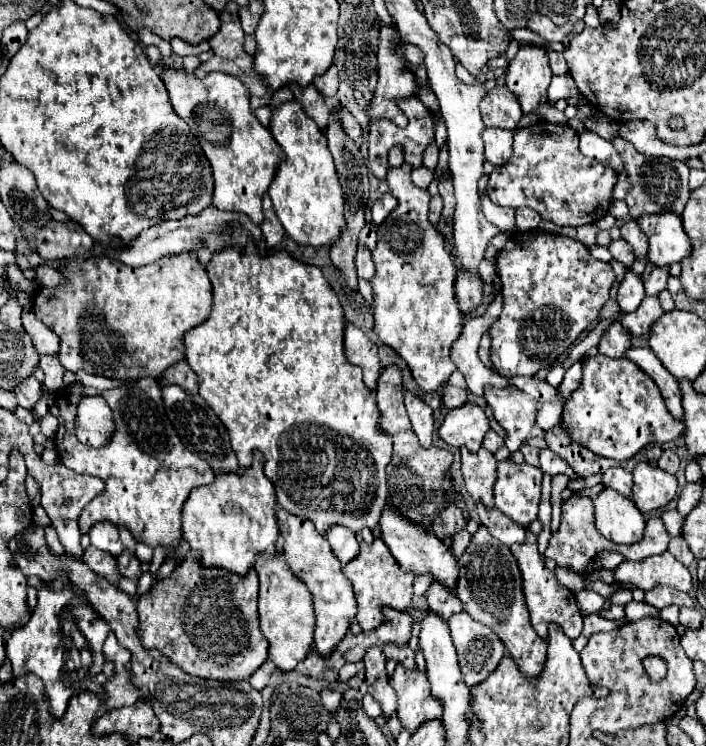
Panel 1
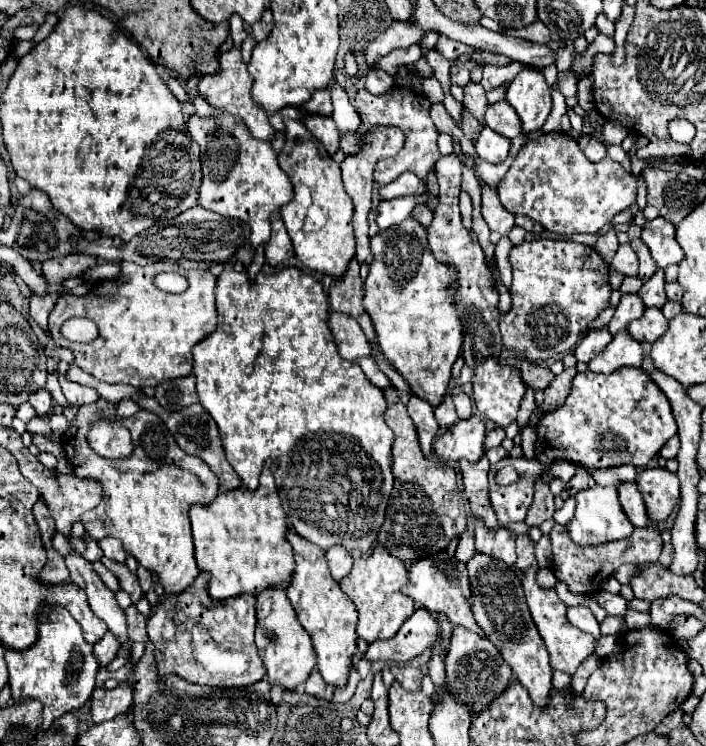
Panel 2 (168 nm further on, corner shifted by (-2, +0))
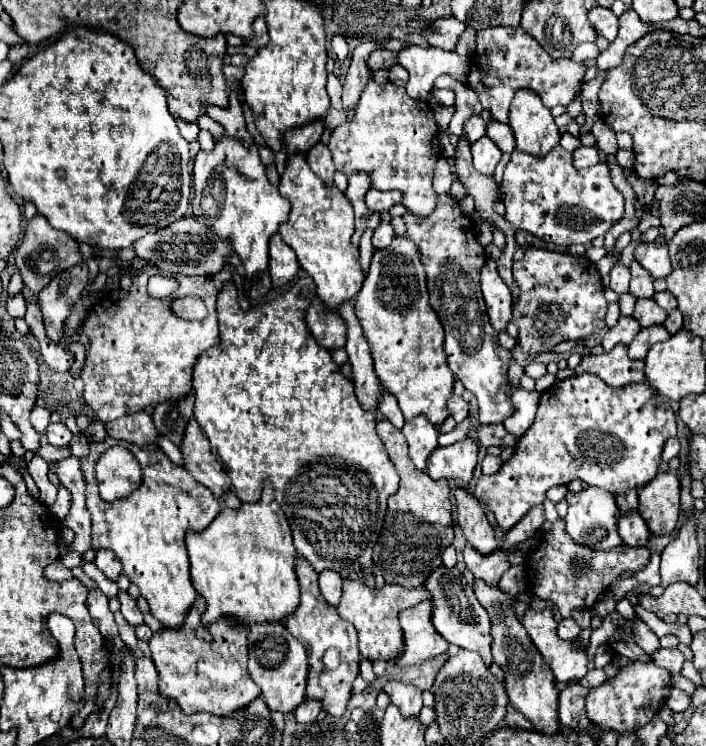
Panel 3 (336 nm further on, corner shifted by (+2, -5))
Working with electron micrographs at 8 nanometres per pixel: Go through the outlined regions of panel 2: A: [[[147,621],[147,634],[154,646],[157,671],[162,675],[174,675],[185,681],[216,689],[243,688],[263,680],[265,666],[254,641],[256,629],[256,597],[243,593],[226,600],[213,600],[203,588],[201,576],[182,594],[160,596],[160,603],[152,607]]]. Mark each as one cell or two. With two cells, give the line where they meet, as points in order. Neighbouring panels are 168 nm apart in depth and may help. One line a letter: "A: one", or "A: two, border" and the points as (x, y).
A: one

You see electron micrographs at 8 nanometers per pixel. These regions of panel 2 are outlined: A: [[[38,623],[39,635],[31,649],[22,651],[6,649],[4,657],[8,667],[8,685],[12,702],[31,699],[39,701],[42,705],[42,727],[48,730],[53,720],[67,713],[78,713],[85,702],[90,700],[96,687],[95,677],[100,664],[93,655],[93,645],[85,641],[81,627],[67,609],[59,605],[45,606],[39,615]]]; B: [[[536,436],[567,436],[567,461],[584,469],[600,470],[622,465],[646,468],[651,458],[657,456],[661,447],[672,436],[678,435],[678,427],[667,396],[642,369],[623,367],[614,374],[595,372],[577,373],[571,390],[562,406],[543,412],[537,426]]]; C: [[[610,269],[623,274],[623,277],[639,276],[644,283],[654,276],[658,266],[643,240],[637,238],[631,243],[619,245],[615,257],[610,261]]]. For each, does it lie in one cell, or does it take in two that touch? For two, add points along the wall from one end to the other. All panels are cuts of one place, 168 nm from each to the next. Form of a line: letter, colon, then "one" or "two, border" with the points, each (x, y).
A: one
B: one
C: two, border (630, 243), (630, 247), (637, 257), (637, 275)

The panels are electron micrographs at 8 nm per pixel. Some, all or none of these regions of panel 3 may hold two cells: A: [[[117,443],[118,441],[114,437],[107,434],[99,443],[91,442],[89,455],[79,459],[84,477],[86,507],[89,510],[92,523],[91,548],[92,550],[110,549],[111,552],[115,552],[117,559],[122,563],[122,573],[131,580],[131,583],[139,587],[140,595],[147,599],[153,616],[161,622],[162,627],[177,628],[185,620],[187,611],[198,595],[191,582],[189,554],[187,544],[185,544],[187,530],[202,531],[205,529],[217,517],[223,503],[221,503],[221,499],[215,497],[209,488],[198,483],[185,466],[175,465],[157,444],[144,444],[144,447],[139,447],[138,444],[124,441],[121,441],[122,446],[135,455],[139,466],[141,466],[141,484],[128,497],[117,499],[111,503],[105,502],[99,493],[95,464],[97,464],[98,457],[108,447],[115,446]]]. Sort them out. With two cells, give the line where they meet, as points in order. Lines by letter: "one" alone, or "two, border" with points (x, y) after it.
A: one

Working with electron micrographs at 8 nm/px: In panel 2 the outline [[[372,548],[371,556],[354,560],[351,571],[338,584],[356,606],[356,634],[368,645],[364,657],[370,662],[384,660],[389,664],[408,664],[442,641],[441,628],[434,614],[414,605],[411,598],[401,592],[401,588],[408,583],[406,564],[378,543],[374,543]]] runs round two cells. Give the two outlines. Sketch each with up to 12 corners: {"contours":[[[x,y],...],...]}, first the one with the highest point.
{"contours":[[[378,543],[338,583],[367,645],[417,607],[406,564]],[[416,607],[393,638],[364,657],[404,665],[442,641],[434,614]]]}

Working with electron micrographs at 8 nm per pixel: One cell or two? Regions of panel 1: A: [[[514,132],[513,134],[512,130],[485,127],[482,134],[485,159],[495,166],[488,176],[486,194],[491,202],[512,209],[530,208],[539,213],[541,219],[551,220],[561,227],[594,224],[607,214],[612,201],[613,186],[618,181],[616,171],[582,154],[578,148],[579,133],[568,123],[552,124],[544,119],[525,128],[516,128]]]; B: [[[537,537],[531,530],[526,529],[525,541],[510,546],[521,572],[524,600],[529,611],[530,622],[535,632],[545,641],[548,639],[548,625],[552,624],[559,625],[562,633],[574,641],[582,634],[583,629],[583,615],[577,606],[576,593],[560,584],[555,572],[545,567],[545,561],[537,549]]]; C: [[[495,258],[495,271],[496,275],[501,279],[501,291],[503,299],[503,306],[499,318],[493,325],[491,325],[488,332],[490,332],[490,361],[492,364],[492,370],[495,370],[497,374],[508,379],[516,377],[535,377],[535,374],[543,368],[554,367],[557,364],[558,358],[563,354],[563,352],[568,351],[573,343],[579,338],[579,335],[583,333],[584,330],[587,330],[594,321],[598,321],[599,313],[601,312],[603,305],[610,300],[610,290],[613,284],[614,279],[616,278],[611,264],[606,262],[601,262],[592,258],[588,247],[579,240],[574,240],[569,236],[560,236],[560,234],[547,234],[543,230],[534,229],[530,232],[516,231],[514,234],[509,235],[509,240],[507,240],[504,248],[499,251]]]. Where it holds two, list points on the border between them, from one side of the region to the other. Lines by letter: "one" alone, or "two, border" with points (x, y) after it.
A: two, border (514, 134), (510, 156), (505, 163), (495, 167)
B: one
C: one

